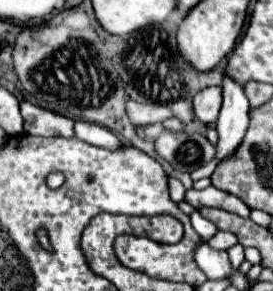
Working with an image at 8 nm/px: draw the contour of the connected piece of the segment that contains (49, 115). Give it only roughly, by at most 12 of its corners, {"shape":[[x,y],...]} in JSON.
{"shape":[[20,102],[26,134],[74,136],[62,114]]}

